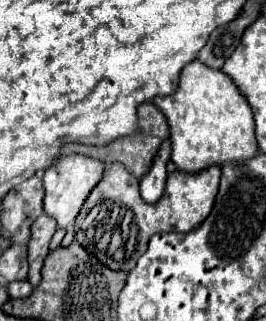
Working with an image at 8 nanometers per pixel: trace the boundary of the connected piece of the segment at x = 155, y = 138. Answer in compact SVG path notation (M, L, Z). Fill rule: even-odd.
M145 102L139 106L137 110L137 130L125 138L117 138L113 140L113 144L105 144L105 146L87 146L87 144L65 144L61 148L61 154L83 154L83 156L89 156L89 158L95 158L95 160L101 160L101 162L121 162L135 178L141 178L149 168L151 168L151 162L153 162L153 156L157 154L159 150L159 144L169 138L169 126L167 126L167 120L165 116L159 112L159 108L153 104L153 102Z

